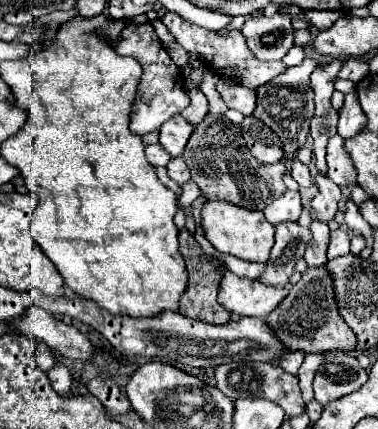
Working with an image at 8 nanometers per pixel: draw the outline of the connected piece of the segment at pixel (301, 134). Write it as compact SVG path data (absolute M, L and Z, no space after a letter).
M306 57L300 65L288 67L286 73L278 75L270 83L256 89L258 103L256 103L256 109L252 115L258 117L260 121L264 121L284 143L284 159L282 161L292 159L294 153L306 143L310 119L314 113L314 101L312 101L314 95L310 91L310 73L316 69L316 65L318 65L316 59Z

